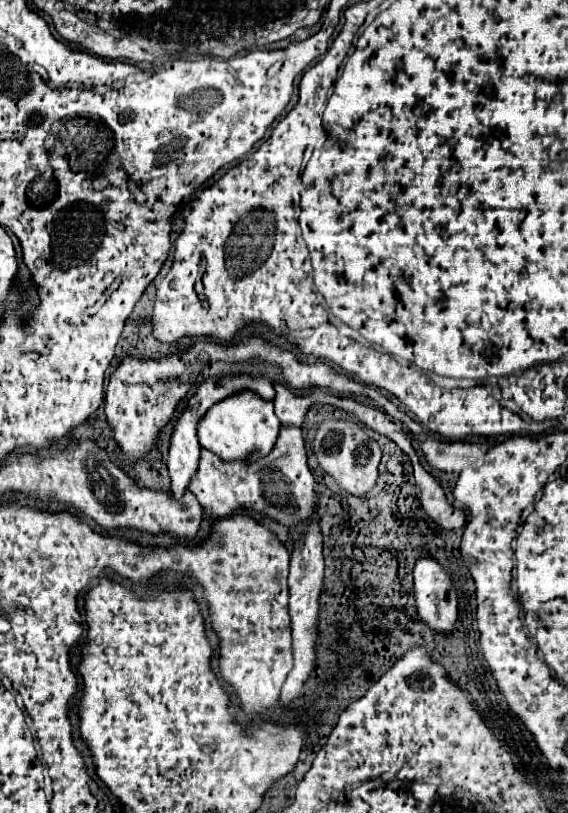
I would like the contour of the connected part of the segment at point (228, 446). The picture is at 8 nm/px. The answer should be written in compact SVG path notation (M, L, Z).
M238 392L232 398L220 400L212 406L198 424L198 438L202 448L214 452L222 462L256 462L266 458L278 440L280 422L272 410L272 402L264 402L258 394Z

